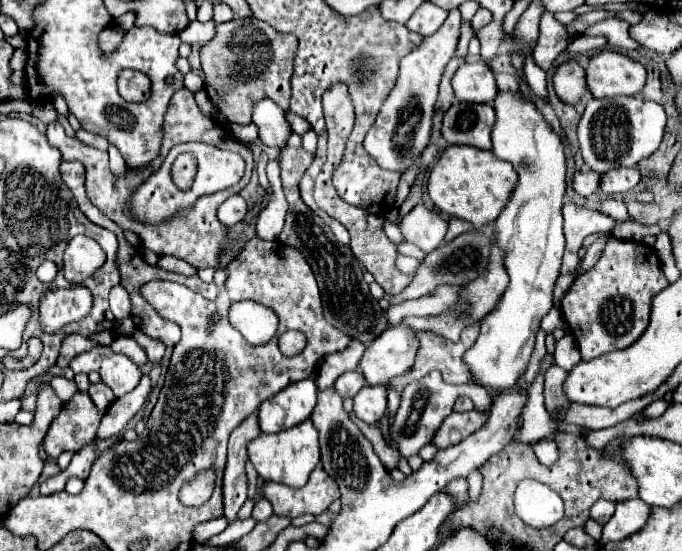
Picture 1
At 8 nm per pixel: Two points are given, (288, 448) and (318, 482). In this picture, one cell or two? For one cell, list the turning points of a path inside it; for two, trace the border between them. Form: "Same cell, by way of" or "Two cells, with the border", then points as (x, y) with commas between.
Two cells, with the border (266, 481), (286, 484), (291, 486), (291, 488), (302, 488), (308, 482), (311, 472), (320, 465)

